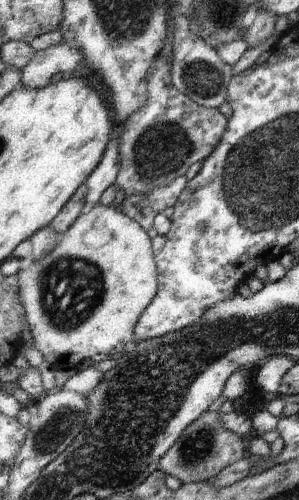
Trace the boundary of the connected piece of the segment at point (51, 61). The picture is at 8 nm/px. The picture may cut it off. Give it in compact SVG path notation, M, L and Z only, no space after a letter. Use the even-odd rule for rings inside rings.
M62 40L57 45L35 53L22 69L21 84L30 89L44 89L53 82L57 72L73 74L73 70L83 60L83 53L78 48L70 47Z

